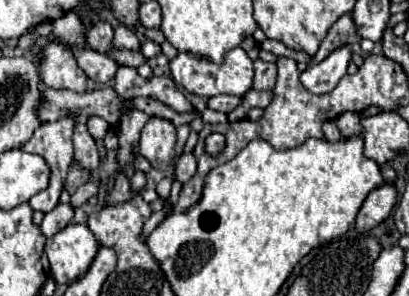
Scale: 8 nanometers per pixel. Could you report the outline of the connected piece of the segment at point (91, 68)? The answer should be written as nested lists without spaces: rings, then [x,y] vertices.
[[[88,47],[78,55],[78,67],[98,83],[108,83],[118,71],[118,65],[110,57],[96,53],[94,49]]]

